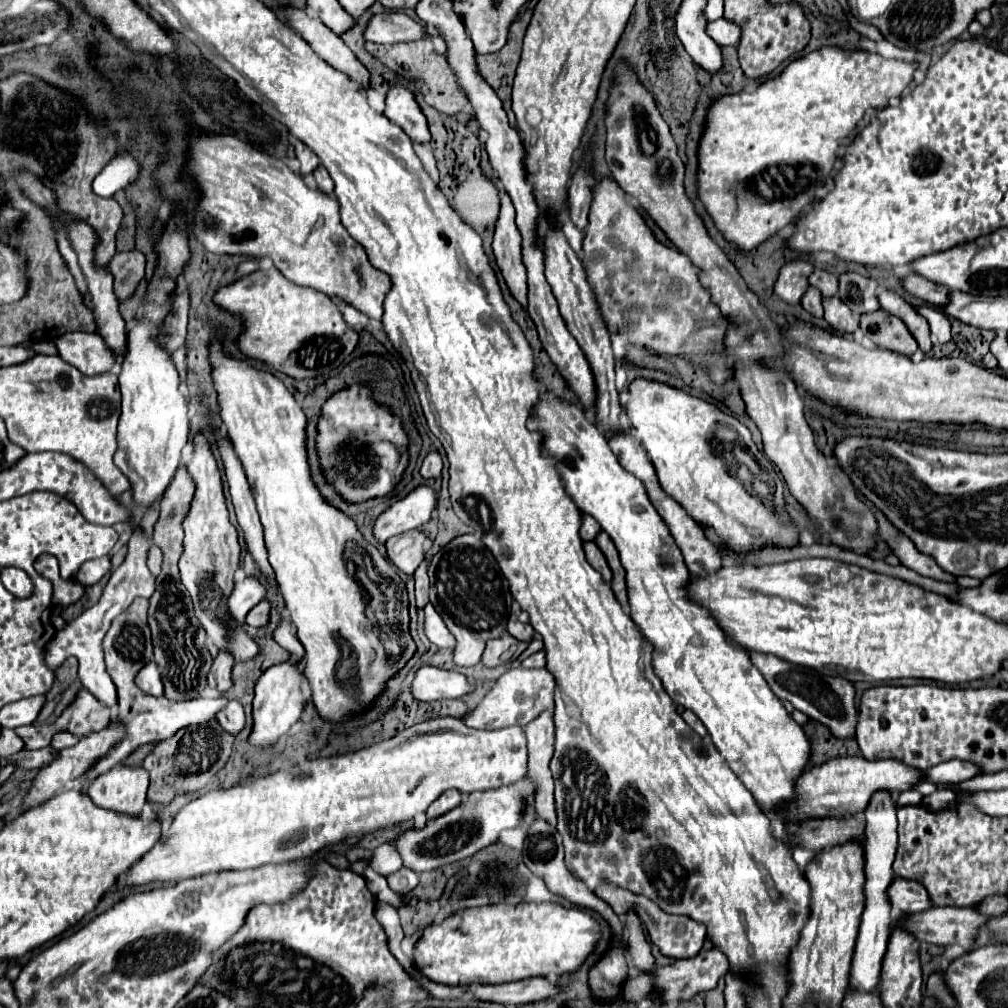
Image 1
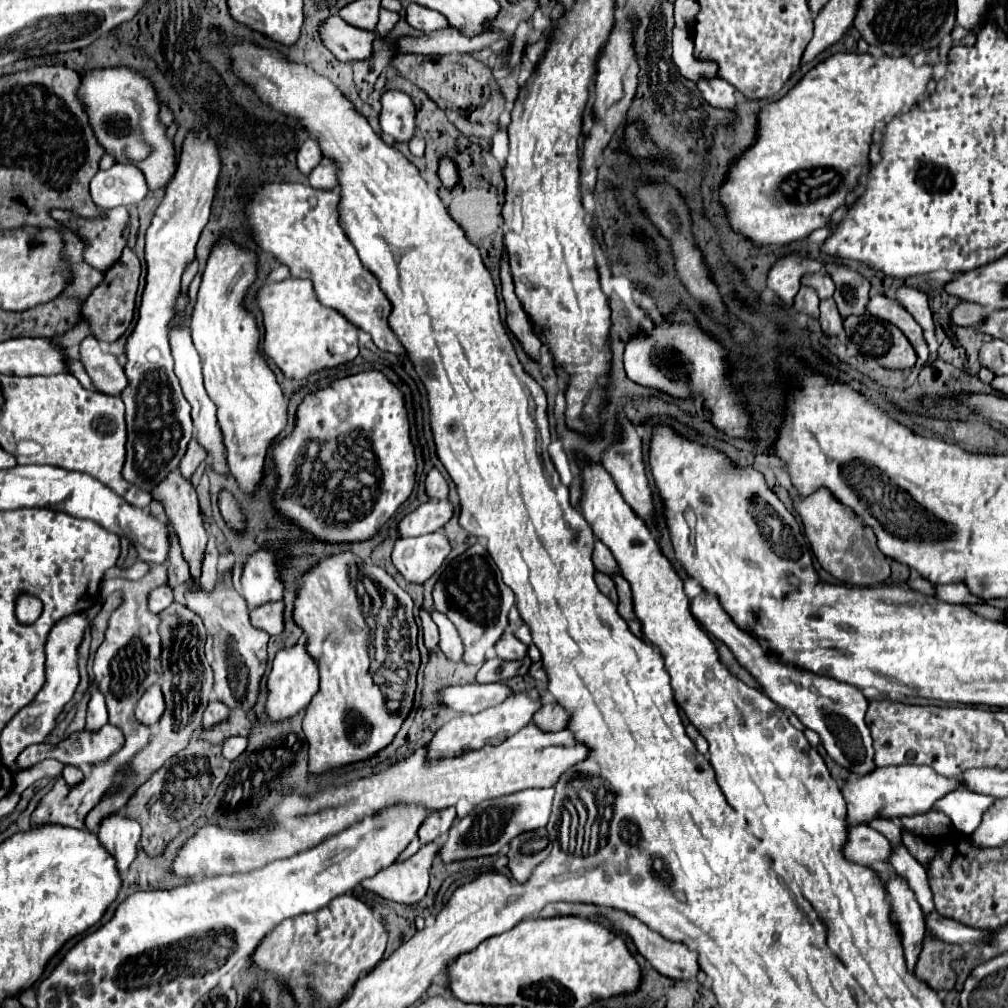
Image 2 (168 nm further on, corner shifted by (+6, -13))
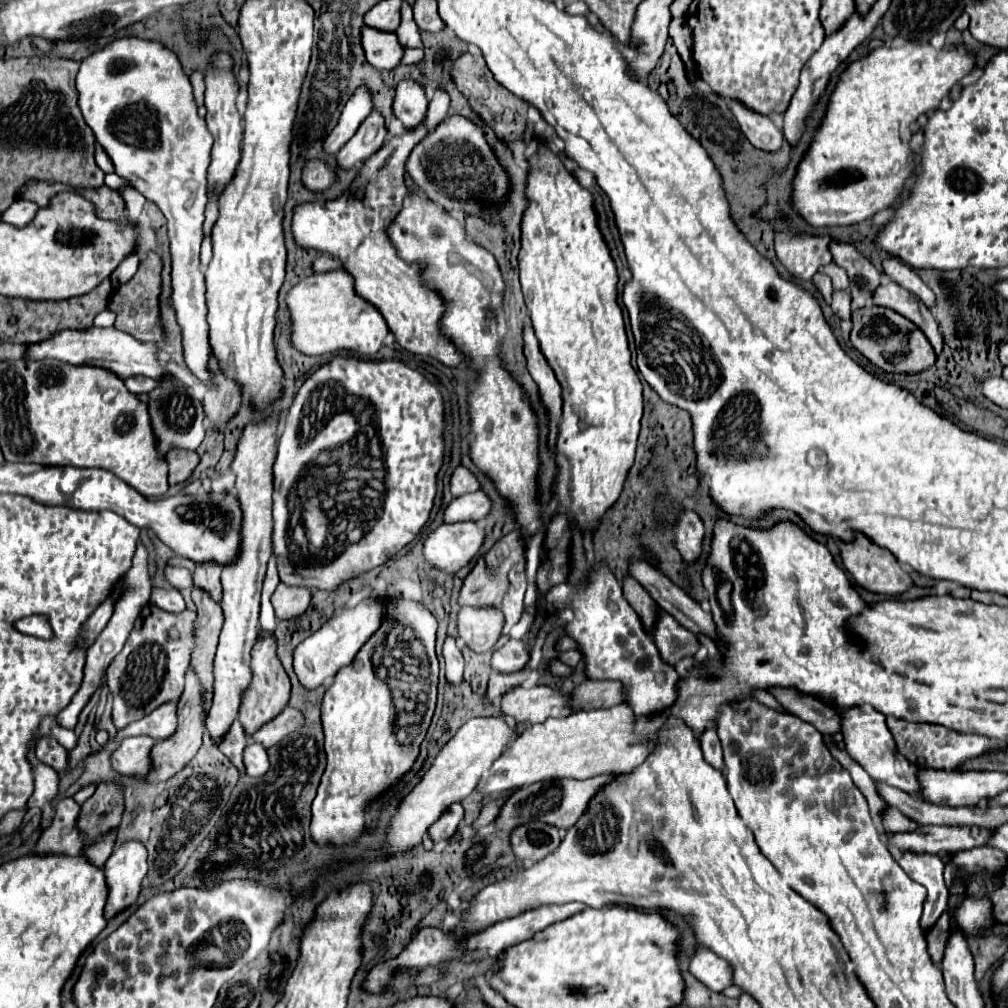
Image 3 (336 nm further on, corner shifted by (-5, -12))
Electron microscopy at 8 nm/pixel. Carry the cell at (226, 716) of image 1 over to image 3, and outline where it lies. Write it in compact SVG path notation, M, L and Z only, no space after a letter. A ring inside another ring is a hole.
M250 744L244 748L244 768L250 776L262 776L270 768L268 754L262 744Z

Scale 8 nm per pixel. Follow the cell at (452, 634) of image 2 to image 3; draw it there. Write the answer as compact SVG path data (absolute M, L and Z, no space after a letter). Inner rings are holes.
M460 608L458 616L458 638L472 652L482 654L494 648L500 638L500 628L504 618L498 610L478 610L478 608Z

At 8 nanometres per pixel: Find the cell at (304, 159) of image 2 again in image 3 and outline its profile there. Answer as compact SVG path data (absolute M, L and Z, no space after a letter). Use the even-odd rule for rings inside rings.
M358 88L356 94L352 94L352 98L346 102L338 124L334 126L330 136L324 140L324 152L336 154L354 136L354 132L370 112L372 112L370 94L366 92L366 88Z

